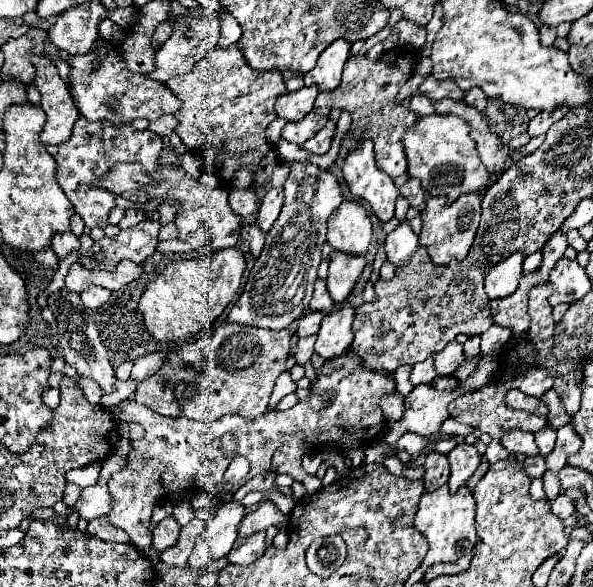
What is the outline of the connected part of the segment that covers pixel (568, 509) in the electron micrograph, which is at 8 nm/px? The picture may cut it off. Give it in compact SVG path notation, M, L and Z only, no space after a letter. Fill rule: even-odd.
M558 495L552 501L552 513L556 517L560 517L560 519L568 519L570 515L574 515L574 511L576 511L576 507L574 507L574 503L566 495Z

